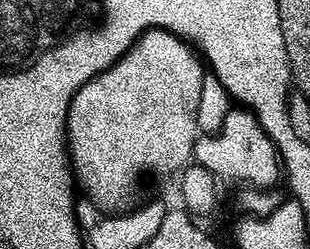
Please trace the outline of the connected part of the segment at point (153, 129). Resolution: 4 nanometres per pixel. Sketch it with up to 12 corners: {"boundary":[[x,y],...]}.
{"boundary":[[146,28],[66,95],[66,204],[188,206],[212,76]]}

